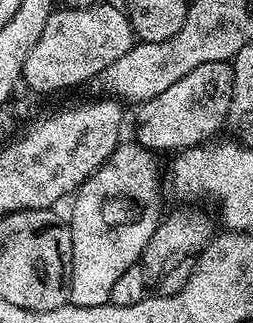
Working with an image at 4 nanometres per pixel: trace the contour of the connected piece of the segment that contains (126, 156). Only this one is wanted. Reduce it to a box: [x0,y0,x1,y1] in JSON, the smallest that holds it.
[68,141,164,307]

